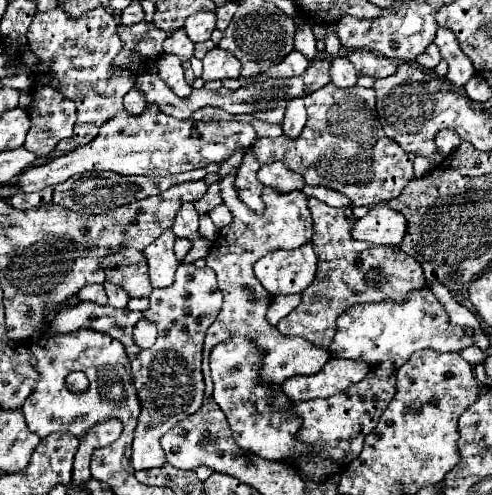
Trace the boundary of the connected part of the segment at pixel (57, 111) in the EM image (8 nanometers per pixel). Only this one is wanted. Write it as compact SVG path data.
M39 86L31 92L33 102L27 110L31 116L31 128L23 146L29 152L47 156L59 140L73 134L73 124L77 118L75 104L49 86Z

